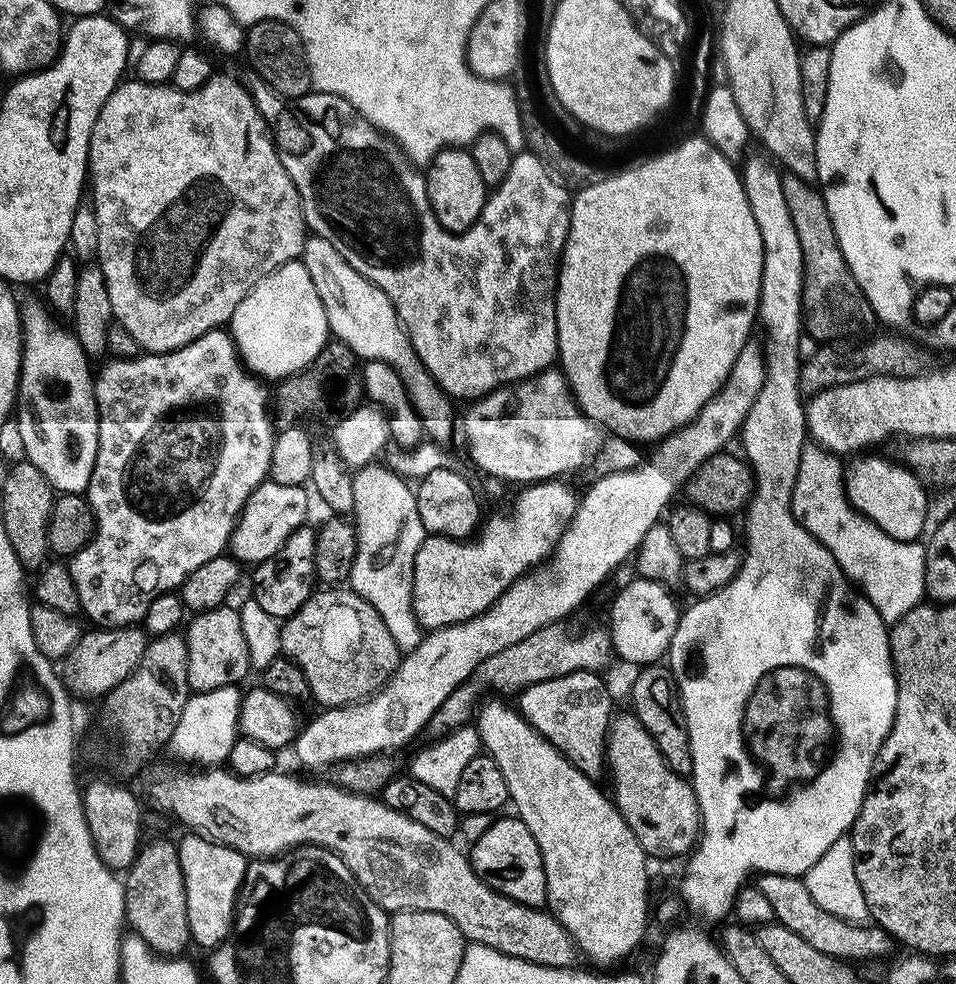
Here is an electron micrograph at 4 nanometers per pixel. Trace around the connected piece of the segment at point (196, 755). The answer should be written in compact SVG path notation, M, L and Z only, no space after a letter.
M234 684L189 695L170 741L170 749L180 759L177 761L188 766L220 766L227 761L238 738L241 695L241 689Z

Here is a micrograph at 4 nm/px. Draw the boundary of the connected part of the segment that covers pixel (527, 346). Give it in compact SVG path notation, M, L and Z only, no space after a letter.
M258 78L253 79L250 91L258 110L268 121L270 135L275 140L276 149L282 158L282 166L286 166L286 174L290 174L298 190L307 231L326 238L326 242L330 242L330 246L334 246L334 250L338 250L338 254L342 254L342 258L346 258L346 262L350 262L350 266L354 266L358 274L374 282L374 286L381 288L386 298L390 298L418 358L443 392L448 393L449 397L461 396L464 402L471 402L488 392L493 392L496 388L545 372L557 363L560 343L556 325L556 282L560 271L560 257L564 254L564 243L570 230L572 196L569 189L558 186L558 182L553 182L550 174L546 174L546 166L542 166L542 162L538 162L538 158L534 158L532 152L525 150L513 155L510 174L506 174L506 178L502 178L502 182L489 191L486 206L482 206L482 214L478 222L474 222L474 226L470 226L465 232L447 232L436 221L430 210L424 185L424 172L405 156L395 140L391 140L370 122L366 122L366 118L362 118L362 114L358 114L358 110L354 110L354 106L350 106L348 100L315 90L309 92L307 96L298 97L297 100L285 100Z

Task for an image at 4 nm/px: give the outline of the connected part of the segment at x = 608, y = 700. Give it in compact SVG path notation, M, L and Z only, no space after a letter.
M571 672L531 684L518 696L518 711L524 721L589 778L596 778L599 772L605 771L608 725L614 715L612 696L604 685L604 678L594 672Z

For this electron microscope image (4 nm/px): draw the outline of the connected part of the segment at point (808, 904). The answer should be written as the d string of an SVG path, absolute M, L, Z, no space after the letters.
M766 872L755 877L754 887L760 890L763 897L770 902L770 907L774 909L776 915L775 923L786 926L786 930L794 930L794 934L798 934L798 938L810 942L810 946L814 946L814 950L827 956L834 956L837 961L876 960L879 956L886 955L894 947L893 941L883 928L851 924L822 910L810 898L810 892L806 890L803 879Z

